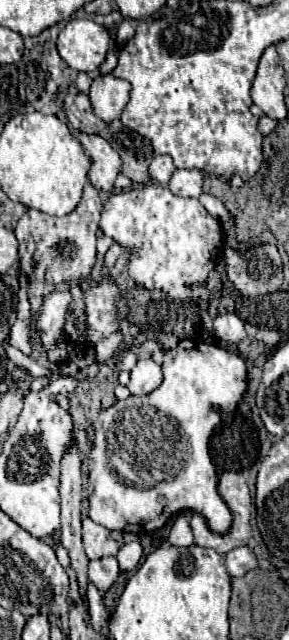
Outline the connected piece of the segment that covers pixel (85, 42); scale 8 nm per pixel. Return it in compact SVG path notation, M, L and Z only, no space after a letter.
M91 19L69 21L57 39L59 55L75 71L93 73L105 61L111 37L107 29Z

